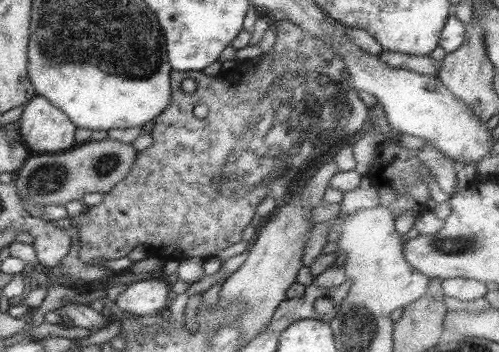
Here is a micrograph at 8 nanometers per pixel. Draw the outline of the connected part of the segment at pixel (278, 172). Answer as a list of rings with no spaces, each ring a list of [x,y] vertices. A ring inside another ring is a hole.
[[[288,20],[272,23],[271,26],[275,31],[275,42],[269,51],[253,57],[253,59],[236,62],[230,70],[218,73],[213,77],[205,76],[202,72],[197,73],[194,80],[197,83],[197,88],[193,93],[186,94],[181,90],[181,82],[186,79],[187,73],[170,71],[169,103],[165,105],[165,109],[162,109],[157,117],[154,117],[154,123],[150,125],[152,137],[150,146],[135,154],[135,162],[129,168],[127,176],[117,182],[107,193],[104,193],[102,200],[96,206],[85,208],[84,212],[69,217],[70,225],[75,228],[77,237],[80,239],[78,259],[81,263],[88,264],[94,259],[119,259],[119,257],[125,257],[136,245],[143,245],[149,255],[160,258],[163,262],[168,259],[180,260],[190,256],[202,259],[213,257],[213,254],[219,250],[223,250],[231,244],[235,245],[241,240],[241,233],[251,221],[255,207],[265,197],[272,197],[277,205],[289,203],[291,196],[302,191],[305,183],[317,172],[321,164],[326,162],[326,159],[334,158],[339,149],[348,142],[354,142],[352,139],[363,132],[367,125],[369,107],[357,98],[355,90],[350,87],[348,82],[344,81],[345,63],[341,61],[341,57],[337,57],[337,53],[333,53],[333,49],[325,47],[323,41],[307,37],[299,27]],[[200,103],[204,103],[208,107],[208,113],[204,118],[195,118],[191,110]]]

